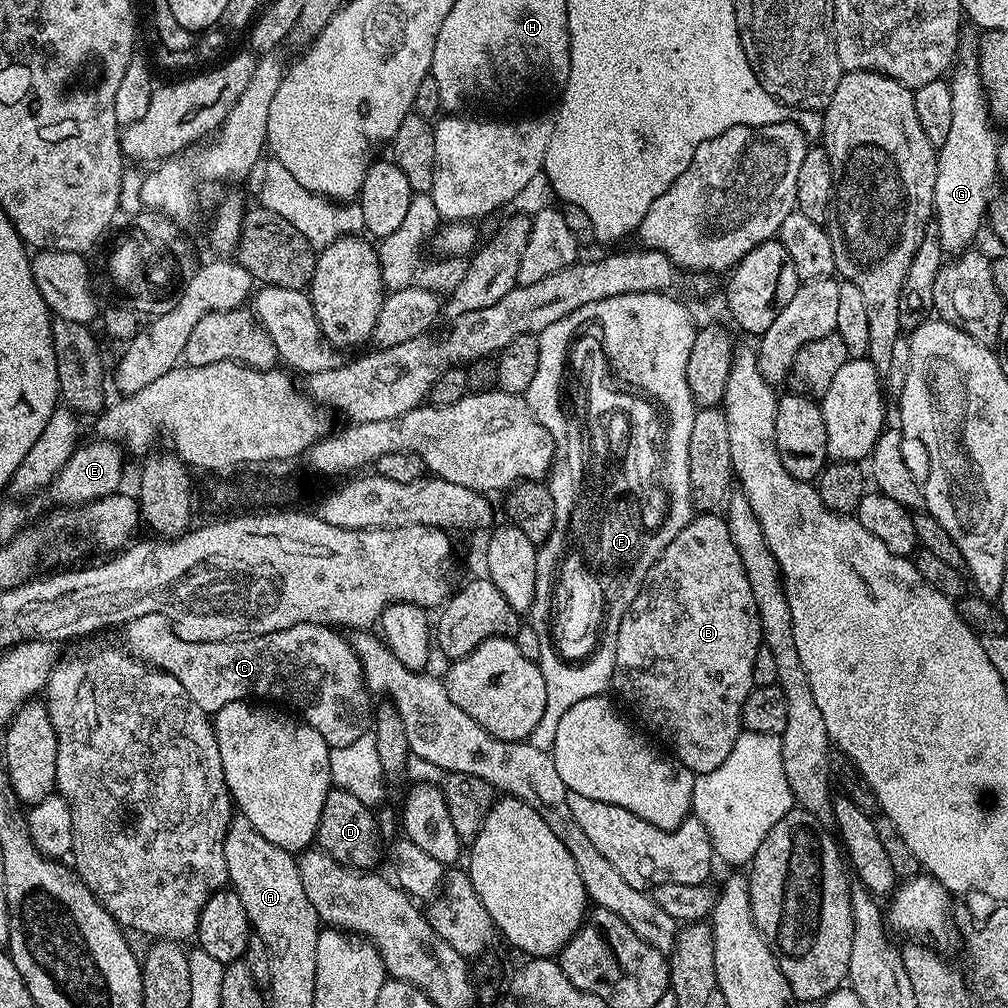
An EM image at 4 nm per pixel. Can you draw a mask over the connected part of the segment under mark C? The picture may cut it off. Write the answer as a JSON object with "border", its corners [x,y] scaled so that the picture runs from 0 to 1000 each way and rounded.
{"border":[[[145,609],[141,613],[130,615],[122,627],[127,634],[126,646],[130,650],[152,663],[158,663],[160,667],[177,673],[177,677],[181,677],[181,685],[185,685],[187,691],[196,696],[196,700],[200,700],[200,704],[207,708],[213,708],[220,704],[220,700],[233,694],[270,689],[272,693],[295,702],[290,704],[296,707],[297,713],[303,718],[315,724],[315,728],[319,728],[326,743],[347,740],[347,736],[359,732],[359,728],[366,725],[370,717],[371,698],[368,698],[370,695],[367,693],[367,688],[361,681],[361,666],[357,664],[357,654],[353,652],[353,645],[342,632],[340,635],[333,628],[336,626],[326,620],[297,619],[259,631],[188,637],[182,635],[170,622],[164,621],[157,609]]]}

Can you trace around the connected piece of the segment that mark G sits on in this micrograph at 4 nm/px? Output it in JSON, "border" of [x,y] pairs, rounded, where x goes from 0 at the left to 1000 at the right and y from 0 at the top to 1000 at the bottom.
{"border":[[[964,55],[954,60],[947,64],[942,75],[946,117],[938,141],[931,145],[929,152],[925,201],[927,233],[933,239],[934,247],[940,252],[951,252],[965,245],[964,237],[971,232],[972,222],[974,226],[978,218],[982,204],[980,189],[988,175],[988,131],[984,128],[986,119],[980,106],[980,92],[976,90],[969,57]]]}

